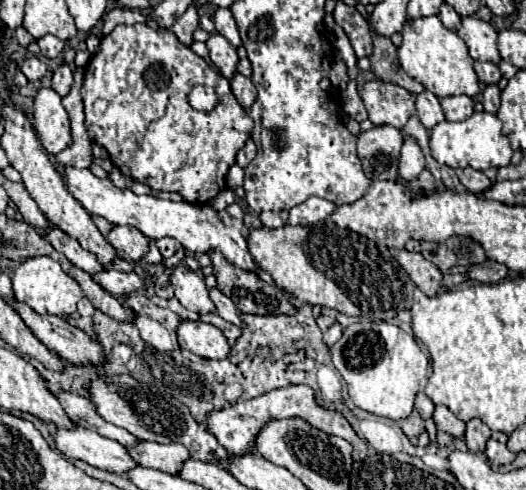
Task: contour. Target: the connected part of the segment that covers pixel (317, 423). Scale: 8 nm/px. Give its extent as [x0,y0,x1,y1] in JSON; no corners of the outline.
[205,384,367,460]

